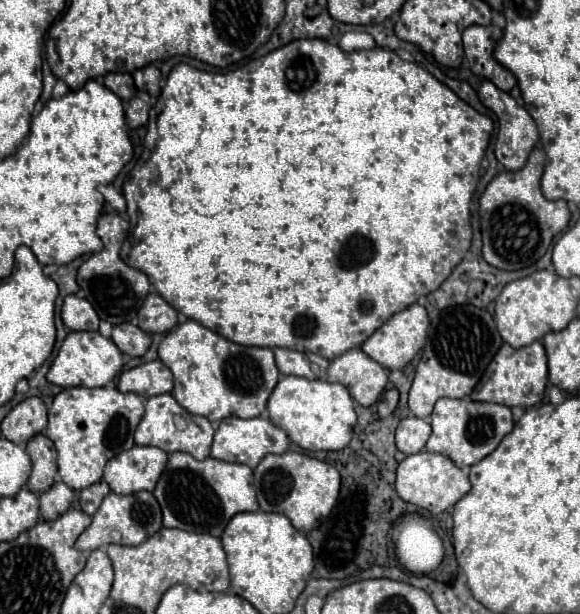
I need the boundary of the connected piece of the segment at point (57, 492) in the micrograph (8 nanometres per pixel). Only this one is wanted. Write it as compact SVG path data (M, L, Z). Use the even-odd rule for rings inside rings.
M56 482L50 490L40 494L40 514L44 520L54 520L64 514L74 500L74 492L64 484Z

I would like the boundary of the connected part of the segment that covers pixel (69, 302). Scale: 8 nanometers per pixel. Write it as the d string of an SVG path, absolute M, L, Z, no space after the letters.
M78 296L64 298L62 320L70 330L98 330L98 322L100 322L92 304Z

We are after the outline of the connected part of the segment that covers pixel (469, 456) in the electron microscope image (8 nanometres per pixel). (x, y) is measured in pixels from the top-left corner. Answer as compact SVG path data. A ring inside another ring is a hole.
M440 398L434 406L434 412L430 416L432 420L432 436L428 438L426 450L438 452L454 460L458 468L472 466L474 462L480 462L488 454L492 454L502 438L514 430L514 418L512 410L502 404L488 404L488 402L474 402L470 398Z

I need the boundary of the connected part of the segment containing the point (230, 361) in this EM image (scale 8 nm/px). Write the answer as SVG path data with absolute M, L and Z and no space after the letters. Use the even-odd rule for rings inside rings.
M186 320L170 330L158 346L158 357L174 374L172 396L176 402L190 414L204 416L210 422L228 416L244 419L260 416L280 378L270 348L230 342L196 320Z

